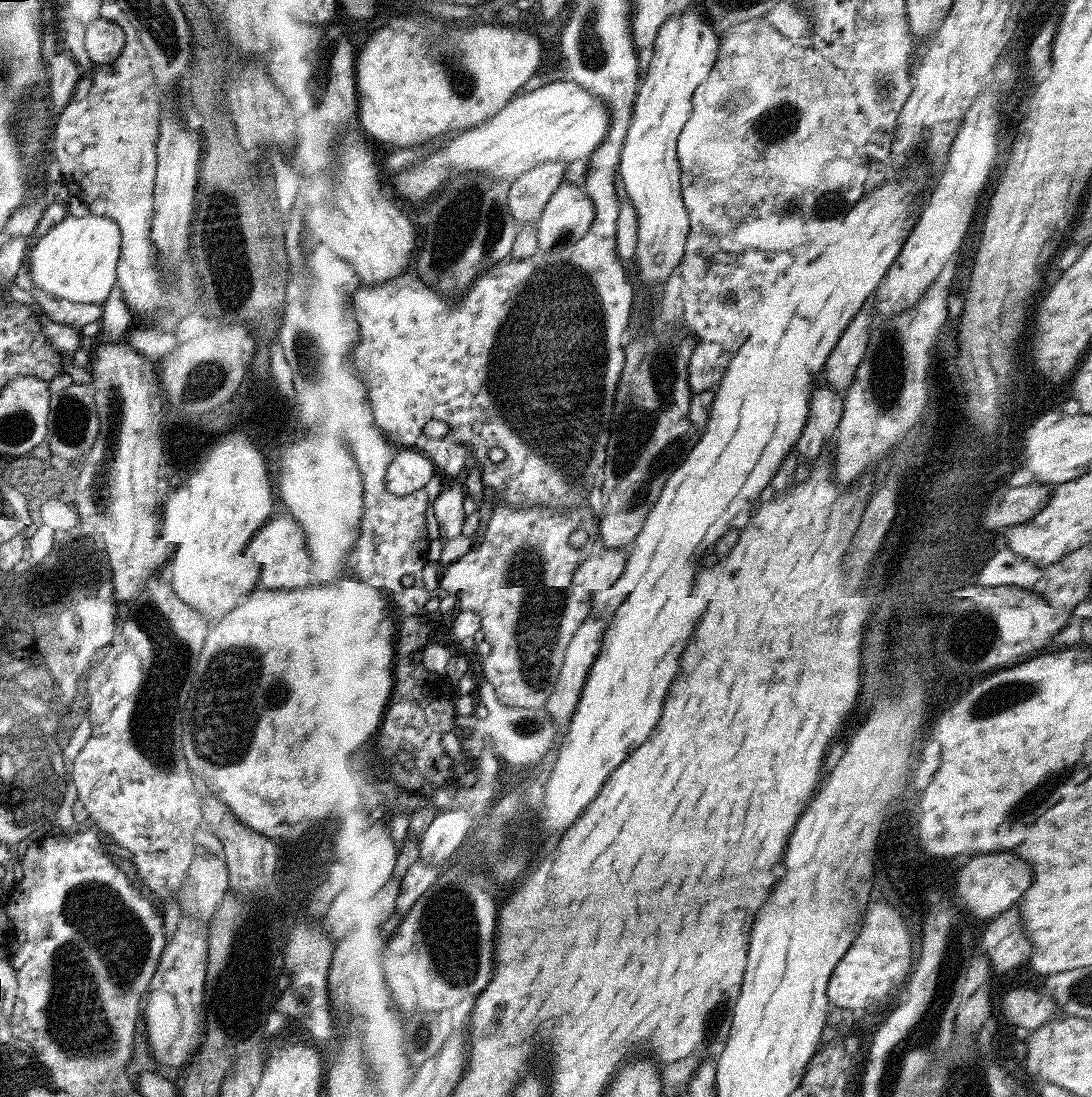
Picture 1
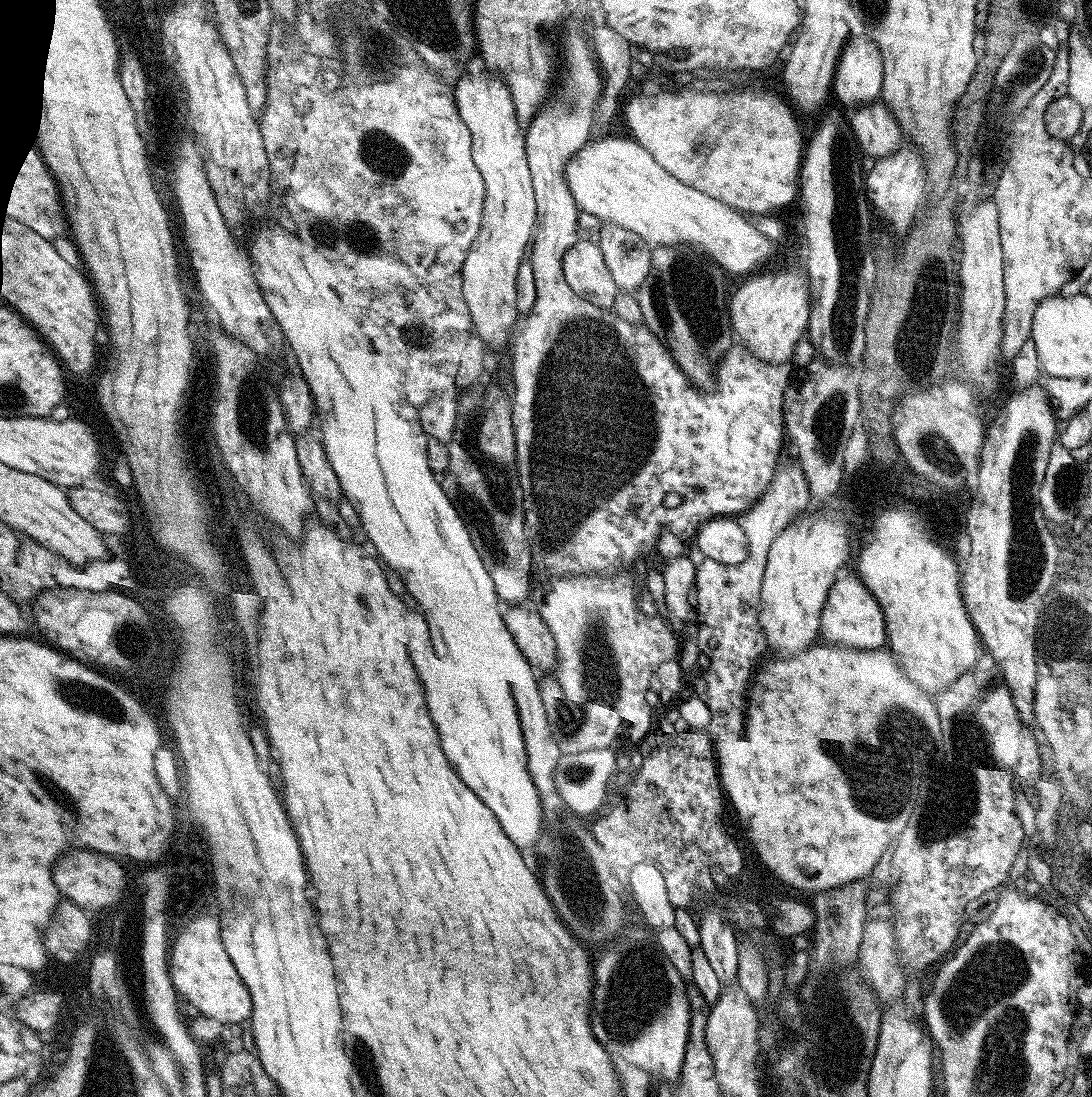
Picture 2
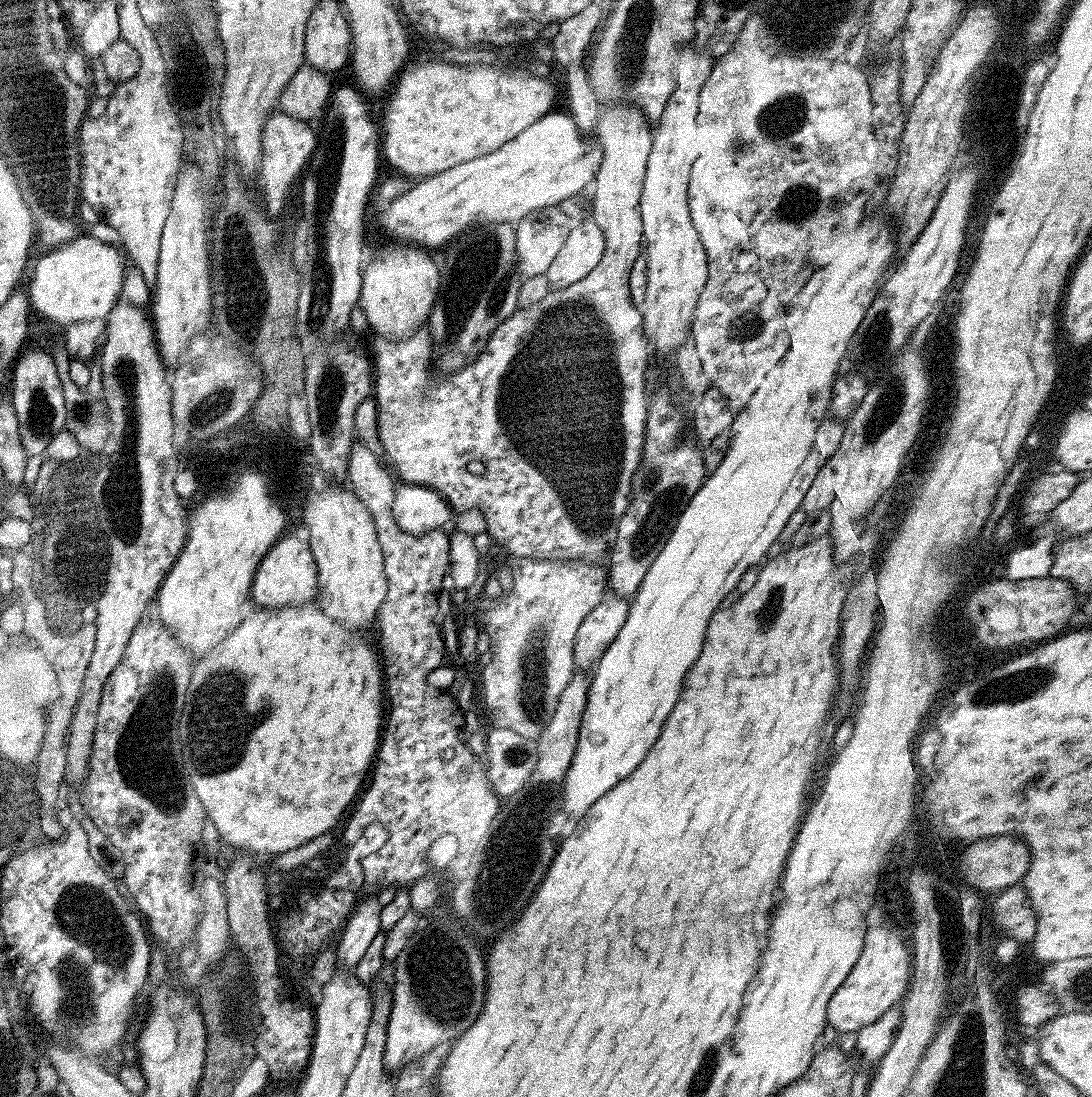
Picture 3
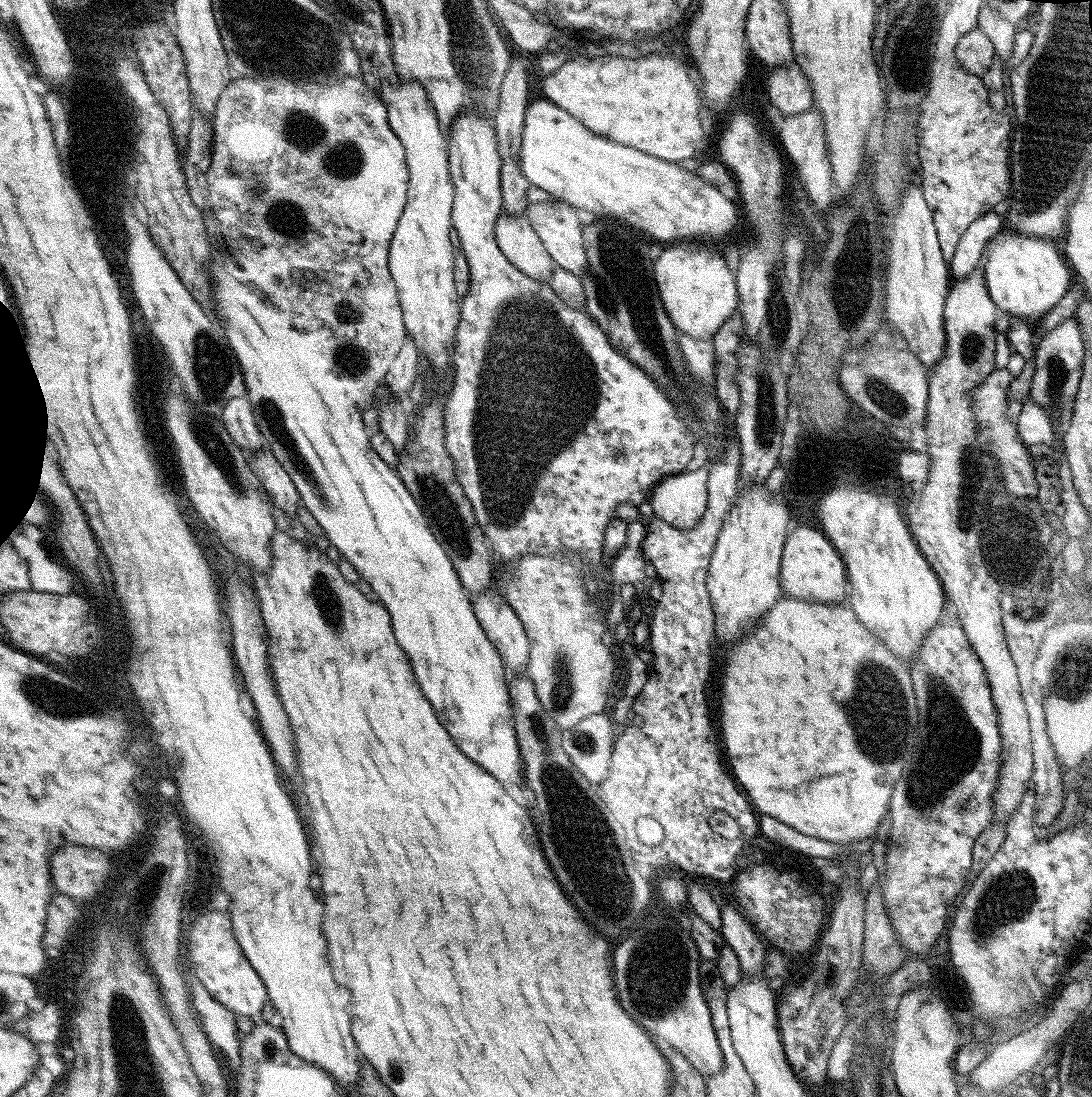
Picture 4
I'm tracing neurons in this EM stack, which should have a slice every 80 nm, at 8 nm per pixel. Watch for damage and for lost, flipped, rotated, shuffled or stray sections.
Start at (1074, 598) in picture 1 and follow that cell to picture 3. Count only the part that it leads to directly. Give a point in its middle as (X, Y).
(1090, 561)

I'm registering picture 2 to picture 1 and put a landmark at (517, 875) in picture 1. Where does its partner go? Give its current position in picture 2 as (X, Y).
(572, 919)

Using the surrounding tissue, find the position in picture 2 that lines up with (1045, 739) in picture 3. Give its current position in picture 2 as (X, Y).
(42, 745)

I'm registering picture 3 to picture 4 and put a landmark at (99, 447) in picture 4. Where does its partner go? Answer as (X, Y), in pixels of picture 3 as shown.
(987, 432)

